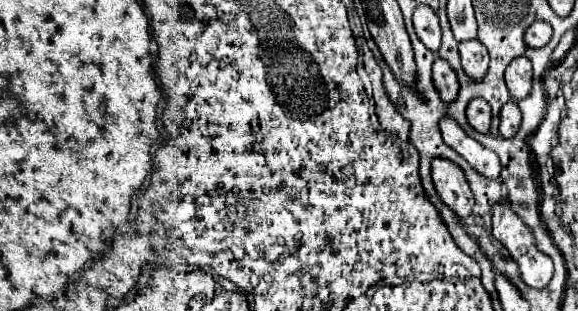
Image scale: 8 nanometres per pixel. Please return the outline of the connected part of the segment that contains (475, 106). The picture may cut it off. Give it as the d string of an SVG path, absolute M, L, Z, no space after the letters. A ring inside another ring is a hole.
M475 98L467 106L467 120L473 126L473 130L487 134L491 126L491 106L483 98Z

